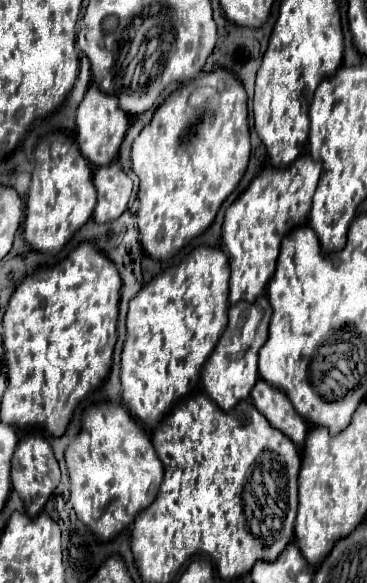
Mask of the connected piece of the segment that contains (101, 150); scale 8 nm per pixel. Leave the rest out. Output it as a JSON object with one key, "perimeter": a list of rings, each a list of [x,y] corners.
{"perimeter":[[[92,84],[76,112],[78,146],[80,146],[80,152],[84,154],[84,158],[88,162],[92,162],[94,166],[114,162],[118,148],[122,144],[122,138],[128,130],[128,124],[130,124],[130,116],[118,106],[118,98],[104,94],[100,88],[96,88],[96,84]]]}

